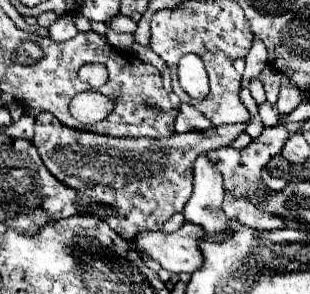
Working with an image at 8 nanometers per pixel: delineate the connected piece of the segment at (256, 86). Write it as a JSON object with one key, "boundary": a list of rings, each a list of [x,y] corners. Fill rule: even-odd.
{"boundary":[[[252,78],[248,88],[250,88],[250,92],[252,92],[252,97],[256,100],[256,104],[260,104],[260,102],[266,100],[266,96],[264,96],[264,84],[262,84],[260,78]]]}

